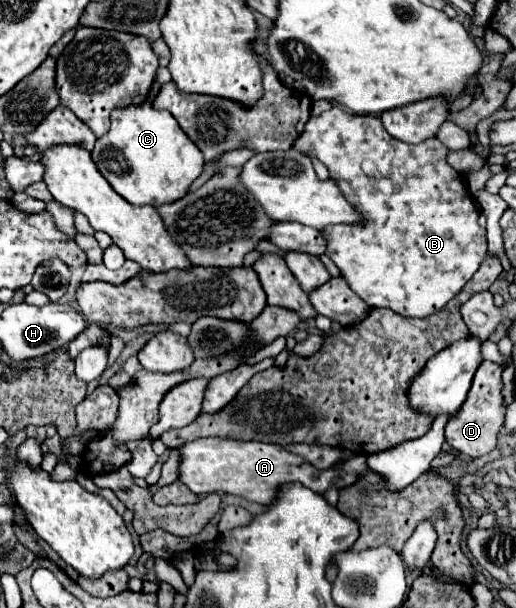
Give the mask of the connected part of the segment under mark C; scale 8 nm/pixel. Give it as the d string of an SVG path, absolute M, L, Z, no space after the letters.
M149 103L111 113L111 129L97 139L93 161L109 185L125 201L139 207L159 207L185 197L205 165L201 151L187 139L175 117L167 111L155 111Z

